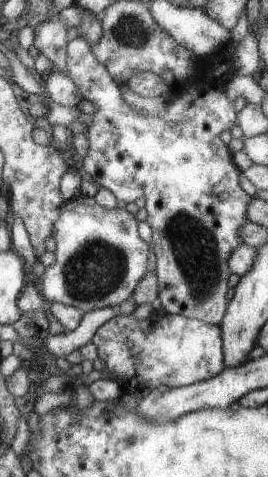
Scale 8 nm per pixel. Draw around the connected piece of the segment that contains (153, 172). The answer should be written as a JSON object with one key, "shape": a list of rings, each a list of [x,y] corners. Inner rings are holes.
{"shape":[[[81,36],[66,44],[66,72],[79,89],[82,98],[93,102],[95,112],[91,115],[91,125],[86,136],[89,147],[87,153],[78,161],[84,178],[92,181],[121,202],[134,202],[145,198],[147,221],[150,228],[151,248],[155,255],[157,277],[157,298],[165,313],[197,319],[201,322],[218,325],[224,315],[230,290],[227,278],[232,273],[227,259],[232,250],[240,245],[239,229],[246,220],[246,208],[251,196],[239,187],[239,170],[231,162],[231,155],[219,134],[231,130],[236,118],[233,104],[227,100],[223,84],[213,79],[199,82],[199,73],[187,83],[175,85],[170,91],[168,107],[159,115],[142,115],[133,110],[120,94],[118,83],[101,66],[90,51],[90,46]]]}

